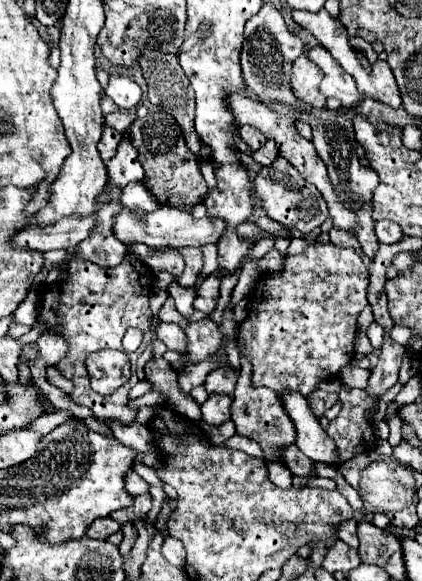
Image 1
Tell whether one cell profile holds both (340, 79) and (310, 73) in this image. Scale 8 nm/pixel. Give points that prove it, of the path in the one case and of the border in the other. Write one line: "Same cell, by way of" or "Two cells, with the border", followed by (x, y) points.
Two cells, with the border (306, 53), (308, 58), (315, 62), (323, 72), (320, 90), (327, 97)

